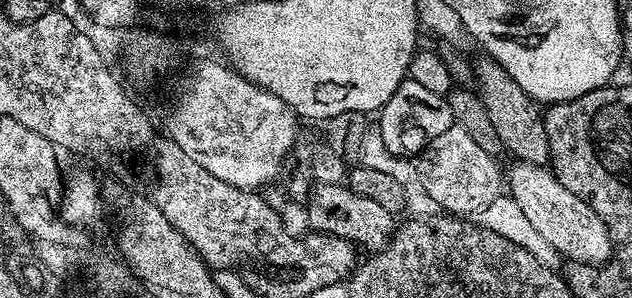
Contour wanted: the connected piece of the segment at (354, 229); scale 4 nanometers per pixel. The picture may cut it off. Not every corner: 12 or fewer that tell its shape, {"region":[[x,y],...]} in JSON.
{"region":[[348,185],[308,191],[309,225],[369,252],[384,250],[395,216]]}

